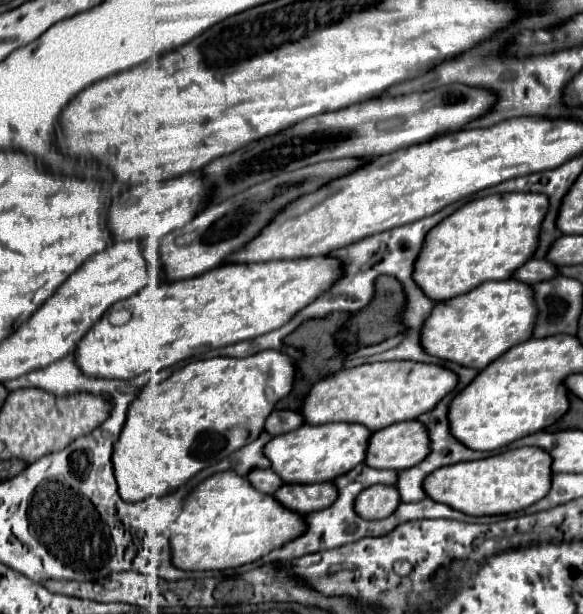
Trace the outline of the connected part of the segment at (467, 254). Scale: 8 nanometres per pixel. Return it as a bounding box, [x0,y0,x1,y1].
[415,193,549,301]

